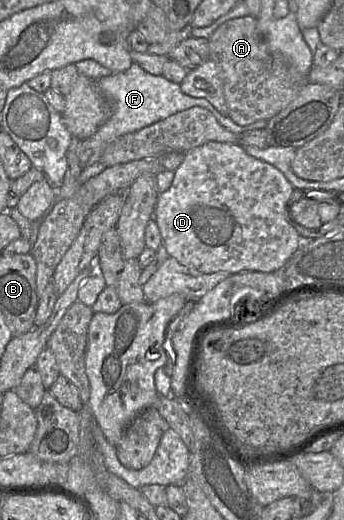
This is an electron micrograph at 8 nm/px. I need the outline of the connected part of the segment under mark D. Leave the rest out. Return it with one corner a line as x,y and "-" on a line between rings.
211,141
185,153
183,162
174,171
170,187
166,191
159,193
157,197
153,218
160,230
162,245
167,254
190,269
205,274
216,272
236,274
244,271
274,272
286,264
303,242
289,218
289,199
293,189
293,185
281,171
267,162
252,157
241,145

